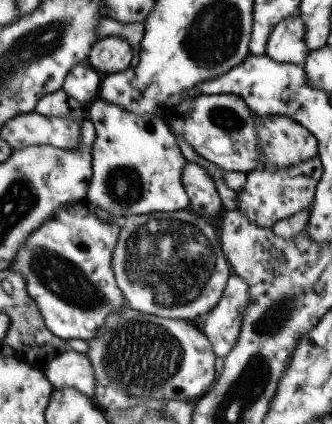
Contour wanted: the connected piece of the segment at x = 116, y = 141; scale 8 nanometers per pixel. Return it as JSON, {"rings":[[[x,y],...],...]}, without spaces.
{"rings":[[[98,98],[86,113],[96,132],[92,143],[93,177],[84,199],[87,205],[110,211],[120,220],[127,214],[189,210],[190,200],[181,181],[187,159],[180,151],[175,134],[161,116],[136,114]]]}

